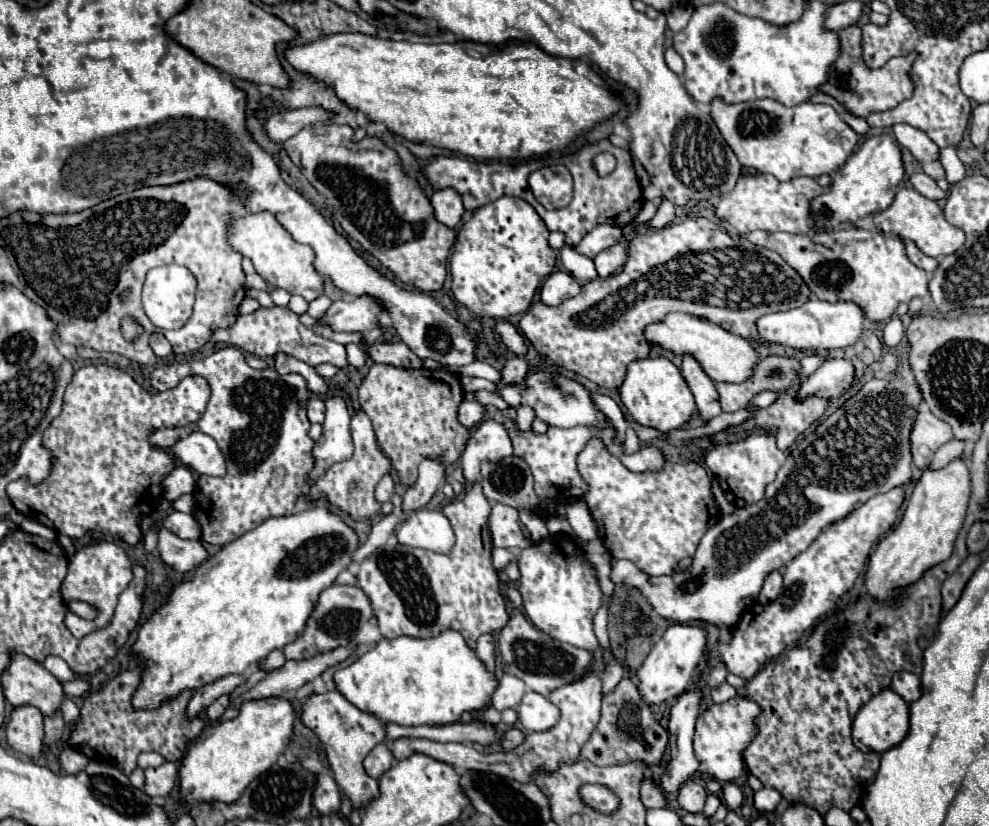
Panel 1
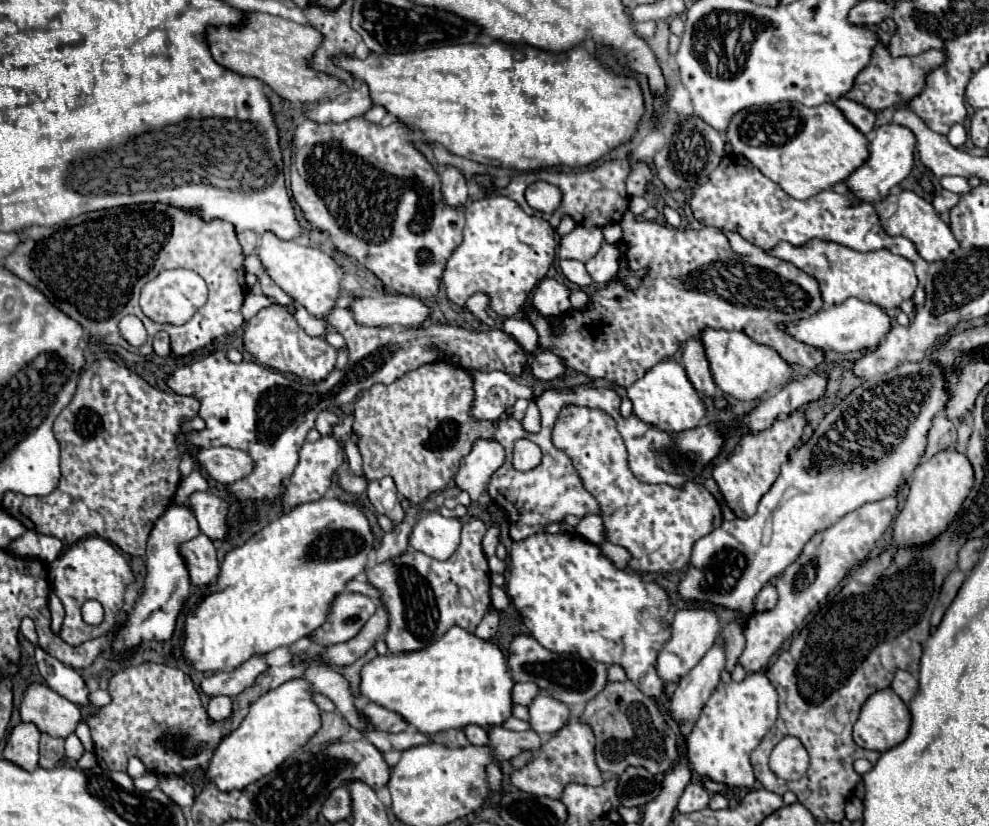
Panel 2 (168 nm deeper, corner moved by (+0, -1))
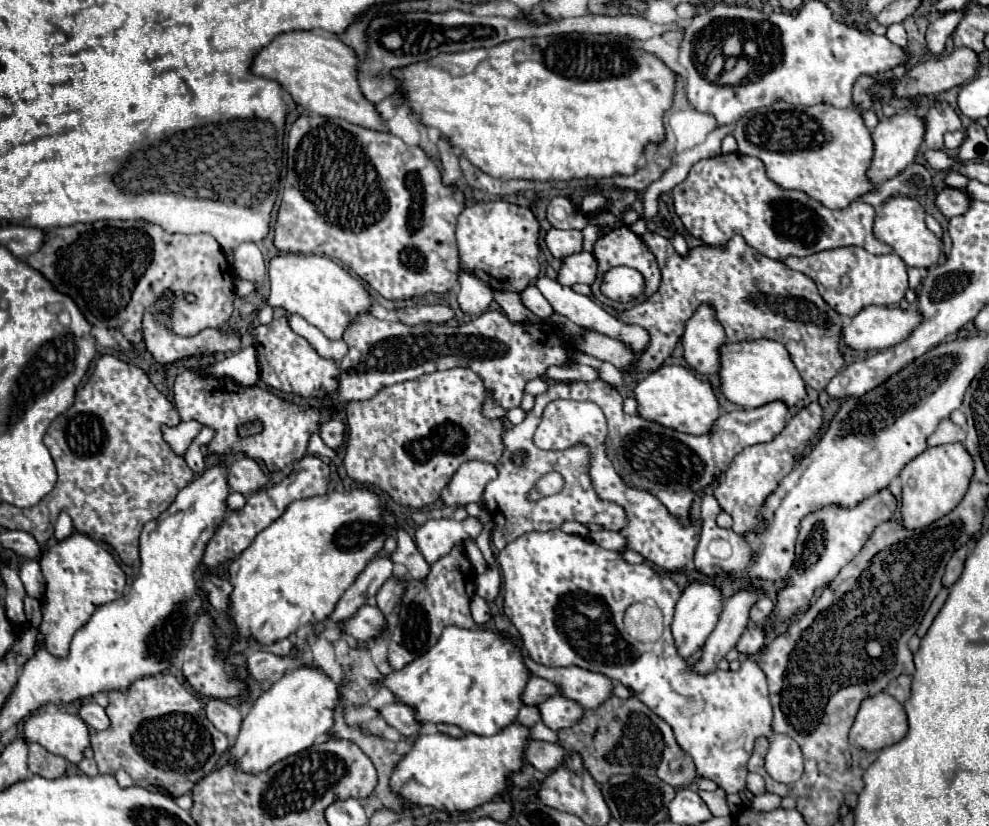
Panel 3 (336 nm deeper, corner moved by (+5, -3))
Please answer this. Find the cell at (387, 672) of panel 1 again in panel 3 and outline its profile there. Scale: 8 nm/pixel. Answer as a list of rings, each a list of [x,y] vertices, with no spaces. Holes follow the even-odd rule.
[[[445,627],[437,645],[433,645],[425,655],[417,657],[401,671],[391,671],[385,675],[379,685],[387,687],[399,703],[409,705],[415,711],[415,719],[423,723],[451,723],[461,727],[465,733],[477,735],[495,735],[517,719],[521,709],[521,691],[529,673],[523,665],[523,653],[501,639],[497,633],[487,629],[461,629],[461,627]]]

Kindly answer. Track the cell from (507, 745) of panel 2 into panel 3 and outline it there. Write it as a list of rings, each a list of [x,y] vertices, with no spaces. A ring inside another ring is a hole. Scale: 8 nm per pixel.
[[[531,741],[531,745],[527,745],[523,753],[523,761],[531,763],[535,769],[539,769],[545,775],[551,773],[551,769],[555,769],[555,765],[563,761],[563,757],[565,751],[561,745],[545,743],[545,741]]]

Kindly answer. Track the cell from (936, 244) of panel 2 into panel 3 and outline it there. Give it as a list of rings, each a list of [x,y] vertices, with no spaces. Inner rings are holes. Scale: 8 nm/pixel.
[[[895,195],[891,199],[887,199],[877,215],[875,215],[875,225],[873,225],[873,233],[879,241],[891,245],[895,249],[895,253],[907,263],[907,267],[931,267],[939,261],[941,257],[941,247],[943,241],[939,237],[935,237],[935,233],[931,233],[925,225],[925,209],[921,207],[919,201],[905,197],[905,195]]]

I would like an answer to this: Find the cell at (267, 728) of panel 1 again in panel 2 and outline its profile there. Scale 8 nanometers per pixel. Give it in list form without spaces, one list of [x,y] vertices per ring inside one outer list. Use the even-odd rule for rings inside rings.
[[[292,679],[280,687],[268,691],[258,701],[250,705],[246,719],[240,727],[222,739],[210,765],[208,779],[218,785],[220,791],[244,789],[250,783],[256,783],[264,775],[272,773],[282,761],[286,761],[294,751],[304,747],[310,737],[320,729],[322,711],[312,699],[312,689],[306,679]]]

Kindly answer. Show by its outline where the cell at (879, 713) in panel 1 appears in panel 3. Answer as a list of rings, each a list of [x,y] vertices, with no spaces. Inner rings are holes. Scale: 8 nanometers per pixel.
[[[881,691],[867,697],[849,733],[851,745],[865,751],[881,751],[901,741],[907,733],[907,715],[899,701]]]

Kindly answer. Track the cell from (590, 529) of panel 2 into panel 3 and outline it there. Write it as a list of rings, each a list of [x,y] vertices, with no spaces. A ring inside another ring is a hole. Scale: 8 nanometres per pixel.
[[[599,529],[599,531],[591,531],[589,539],[595,541],[597,545],[601,545],[603,549],[611,549],[611,551],[621,551],[627,547],[625,539],[615,533],[615,531],[607,531],[607,529]]]

